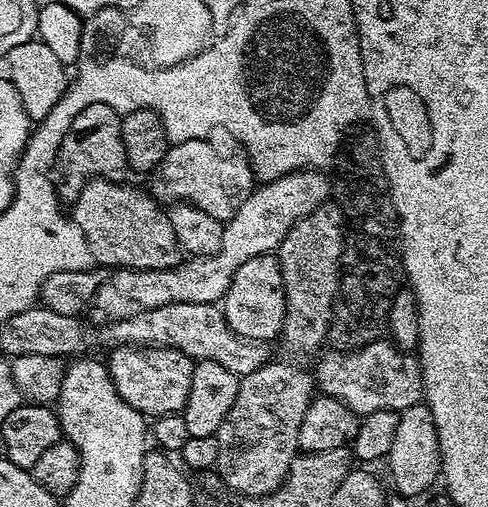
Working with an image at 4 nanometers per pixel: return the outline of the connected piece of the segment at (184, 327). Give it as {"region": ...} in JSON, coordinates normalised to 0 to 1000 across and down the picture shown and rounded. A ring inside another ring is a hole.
{"region":[[[350,598],[297,613],[281,611],[262,629],[242,629],[219,639],[213,669],[232,686],[246,688],[268,680],[279,688],[342,688],[371,692],[408,712],[447,712],[463,720],[471,736],[488,742],[520,736],[539,716],[551,714],[553,698],[539,675],[520,669],[498,669],[471,649],[457,611],[445,600],[398,602],[395,598]]]}

